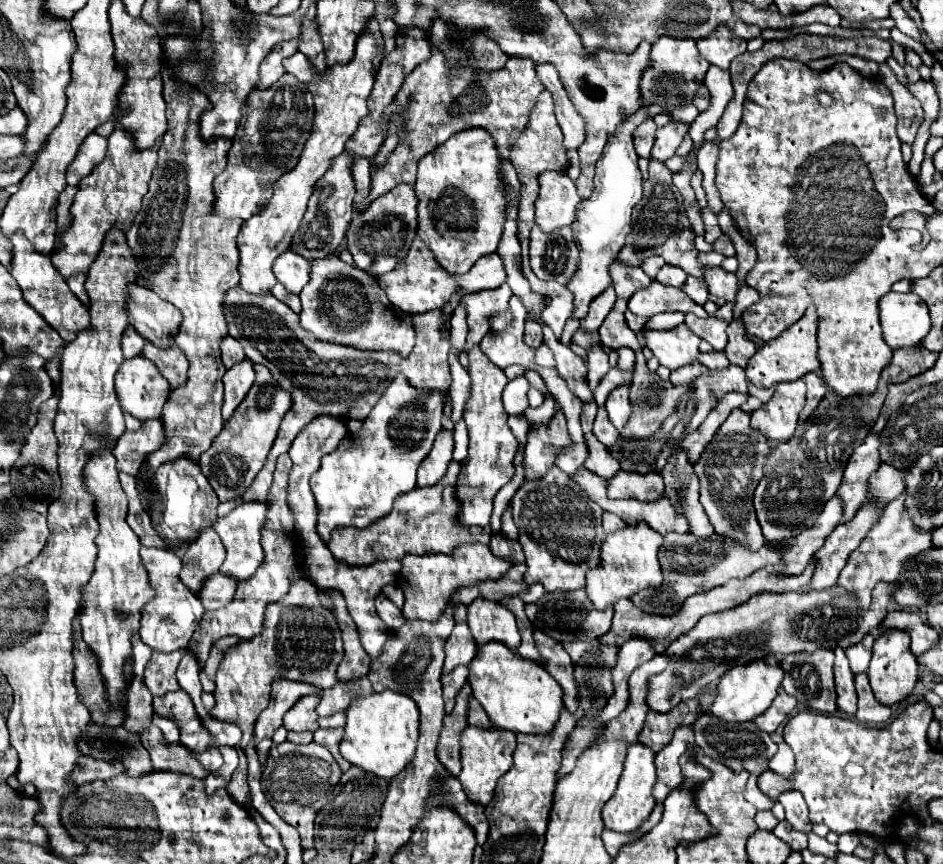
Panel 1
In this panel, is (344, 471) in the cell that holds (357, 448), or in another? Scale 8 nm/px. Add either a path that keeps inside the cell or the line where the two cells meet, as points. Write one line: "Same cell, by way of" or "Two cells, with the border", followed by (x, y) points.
Same cell, by way of (351, 462)

